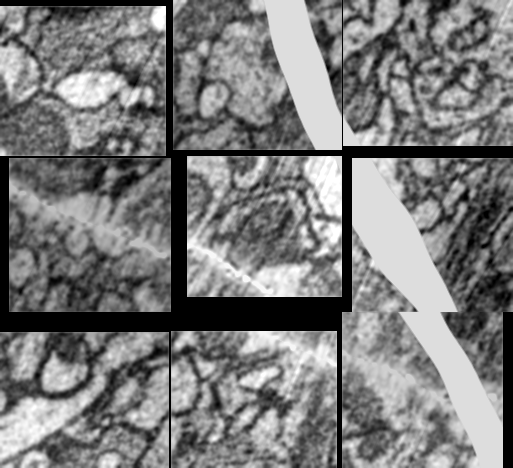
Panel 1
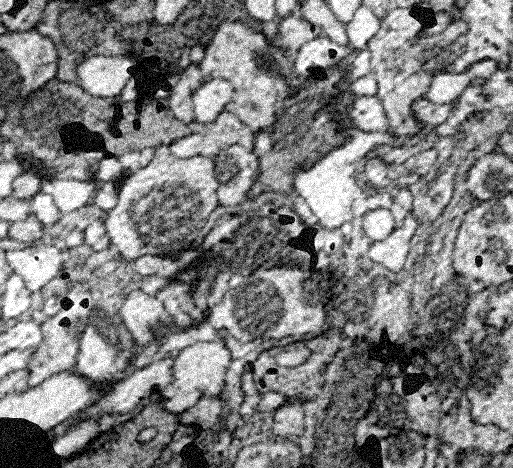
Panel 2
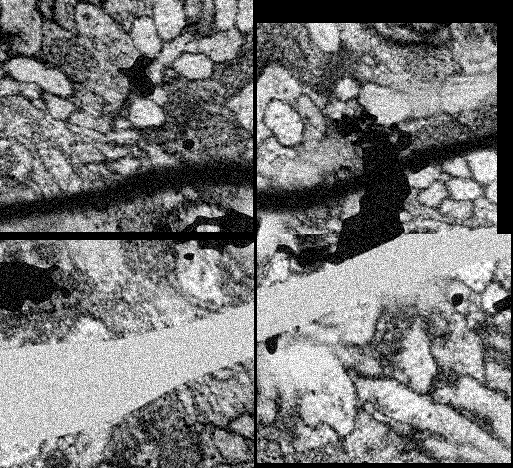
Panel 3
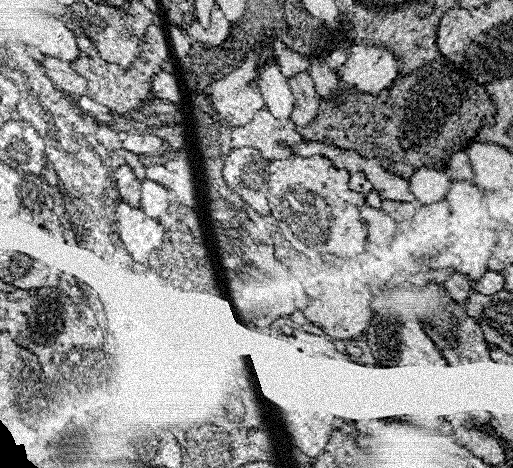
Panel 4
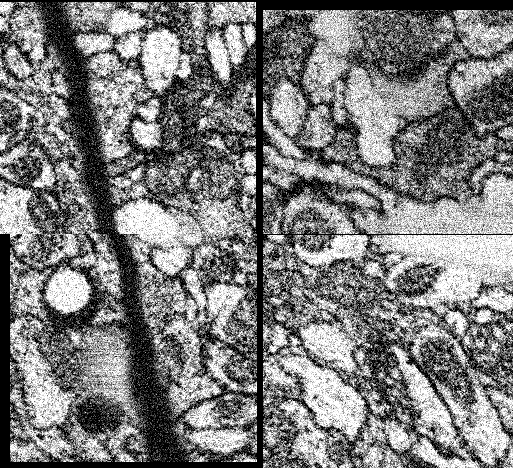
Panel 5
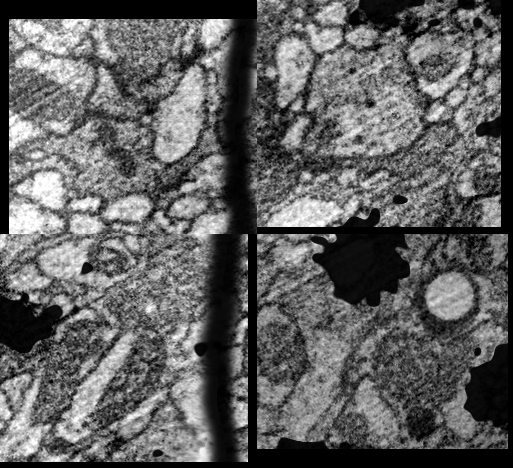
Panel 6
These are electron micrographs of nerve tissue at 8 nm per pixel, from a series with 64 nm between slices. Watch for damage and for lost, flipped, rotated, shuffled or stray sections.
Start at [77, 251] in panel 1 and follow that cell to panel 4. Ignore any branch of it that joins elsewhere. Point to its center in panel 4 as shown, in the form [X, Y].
[381, 228]

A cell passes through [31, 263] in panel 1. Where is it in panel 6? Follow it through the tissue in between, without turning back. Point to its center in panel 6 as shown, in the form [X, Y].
[99, 263]

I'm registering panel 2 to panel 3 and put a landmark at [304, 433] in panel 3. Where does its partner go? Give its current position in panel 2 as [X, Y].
[212, 414]

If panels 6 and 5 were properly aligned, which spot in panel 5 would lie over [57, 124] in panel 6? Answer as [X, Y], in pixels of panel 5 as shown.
[485, 128]

